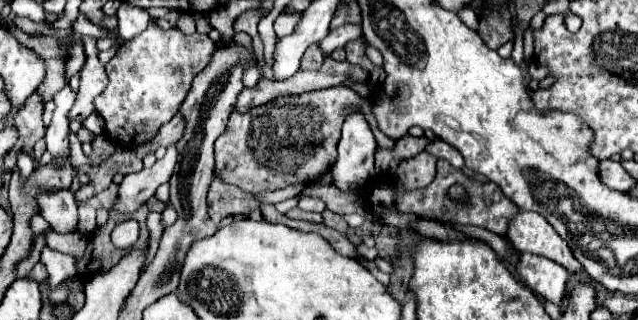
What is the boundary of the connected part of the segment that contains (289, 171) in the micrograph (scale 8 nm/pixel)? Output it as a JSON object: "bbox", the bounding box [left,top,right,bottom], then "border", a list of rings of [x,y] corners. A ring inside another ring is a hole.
{"bbox":[216,85,394,193],"border":[[[338,85],[332,91],[312,91],[304,97],[292,99],[294,107],[304,109],[306,117],[266,117],[276,111],[276,105],[270,109],[260,109],[262,113],[238,113],[234,111],[228,119],[226,131],[216,139],[216,175],[222,181],[230,181],[238,185],[246,193],[260,193],[266,189],[284,189],[288,185],[298,183],[314,183],[324,173],[328,173],[336,161],[336,145],[340,141],[340,129],[344,119],[354,113],[356,109],[362,111],[370,123],[370,129],[376,129],[376,141],[384,149],[394,147],[394,139],[384,135],[378,125],[376,117],[372,115],[366,99],[362,99],[350,87]],[[330,99],[332,99],[332,113],[330,113]],[[252,151],[260,151],[260,161]],[[280,153],[280,163],[278,163]]]}

